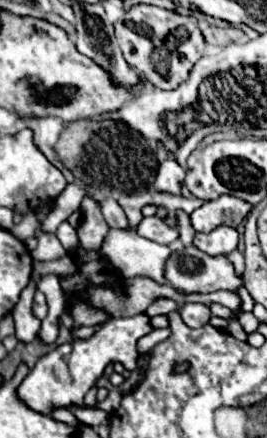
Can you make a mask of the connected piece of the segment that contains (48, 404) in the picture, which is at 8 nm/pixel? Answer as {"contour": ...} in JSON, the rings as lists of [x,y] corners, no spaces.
{"contour":[[[135,315],[135,317],[121,317],[121,319],[109,319],[103,329],[99,329],[89,339],[75,339],[71,343],[59,345],[51,353],[43,355],[37,365],[29,371],[29,375],[21,381],[17,387],[17,397],[33,411],[51,415],[57,407],[81,407],[85,393],[97,383],[97,379],[103,375],[105,367],[109,363],[123,363],[127,371],[137,369],[137,339],[147,335],[151,331],[149,317],[147,315]]]}

